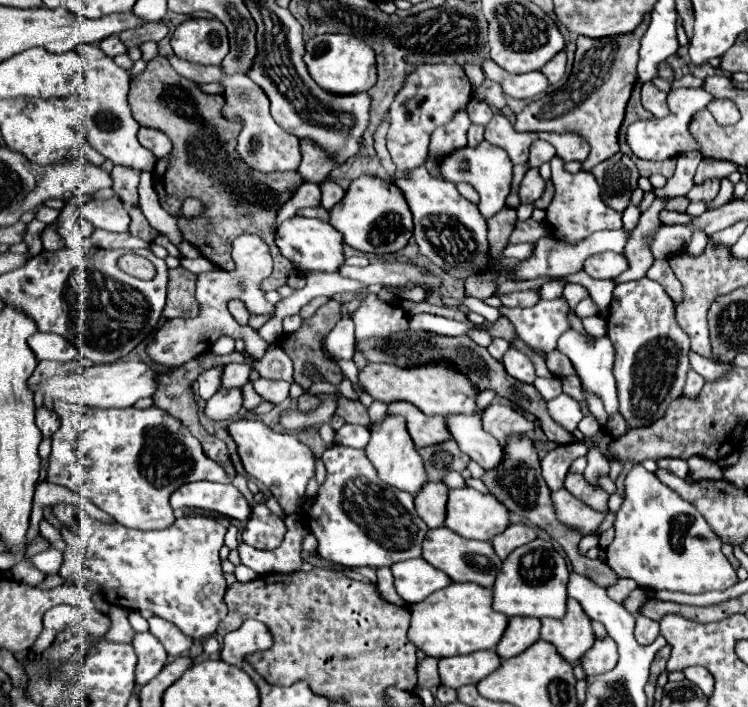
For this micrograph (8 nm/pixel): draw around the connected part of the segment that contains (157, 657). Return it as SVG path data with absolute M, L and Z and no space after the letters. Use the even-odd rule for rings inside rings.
M136 632L132 646L136 650L138 656L138 664L136 664L136 688L140 690L144 684L148 684L166 664L166 650L160 644L160 640L156 636L152 636L150 632Z

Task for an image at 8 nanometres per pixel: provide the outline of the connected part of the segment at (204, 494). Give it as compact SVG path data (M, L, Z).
M216 482L184 484L170 496L170 506L174 510L200 508L232 520L250 518L248 500L232 484L216 484Z

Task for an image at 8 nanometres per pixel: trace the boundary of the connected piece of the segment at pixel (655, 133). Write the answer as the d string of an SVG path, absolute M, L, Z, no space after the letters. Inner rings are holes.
M676 88L676 90L670 90L670 94L668 94L670 114L666 118L640 120L640 122L634 122L632 126L628 126L628 130L630 130L630 150L642 160L664 160L664 158L670 158L674 154L678 156L686 150L696 150L698 144L690 136L688 124L690 124L692 116L700 108L706 108L706 104L710 100L712 100L712 96L708 92L704 92L702 88Z

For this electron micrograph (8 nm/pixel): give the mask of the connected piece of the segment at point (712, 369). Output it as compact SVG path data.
M690 352L690 364L692 364L692 370L698 372L706 382L716 382L716 380L720 380L720 376L724 376L728 370L732 370L732 364L708 360L696 352Z

